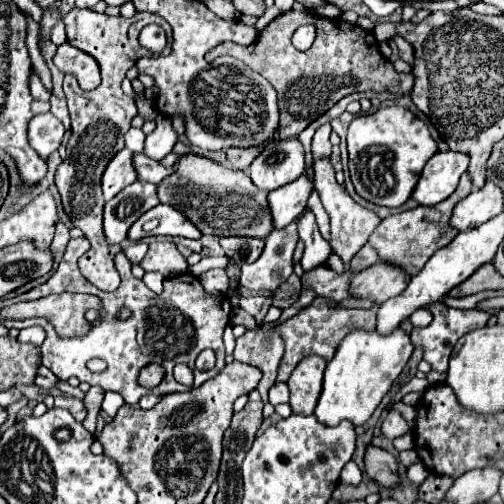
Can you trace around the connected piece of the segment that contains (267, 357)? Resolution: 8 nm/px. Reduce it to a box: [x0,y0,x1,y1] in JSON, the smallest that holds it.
[234,330,284,404]

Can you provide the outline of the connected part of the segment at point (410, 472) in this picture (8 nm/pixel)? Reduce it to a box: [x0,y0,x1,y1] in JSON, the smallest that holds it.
[406,462,428,486]

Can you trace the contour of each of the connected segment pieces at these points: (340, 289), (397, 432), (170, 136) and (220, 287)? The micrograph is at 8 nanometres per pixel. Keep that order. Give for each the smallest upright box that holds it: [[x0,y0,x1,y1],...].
[[302,264,350,300],[382,410,410,440],[144,114,176,160],[200,268,228,294]]

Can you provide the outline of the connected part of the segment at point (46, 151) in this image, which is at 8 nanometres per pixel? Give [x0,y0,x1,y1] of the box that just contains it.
[28,112,64,160]

